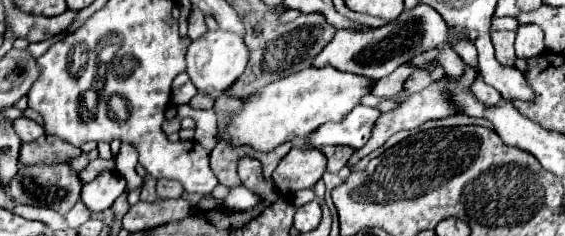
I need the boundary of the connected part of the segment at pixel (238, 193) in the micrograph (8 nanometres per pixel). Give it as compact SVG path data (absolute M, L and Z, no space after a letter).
M238 186L238 188L230 188L230 194L226 196L224 202L234 212L246 212L246 210L252 210L252 206L258 204L258 196L252 194L248 188Z

